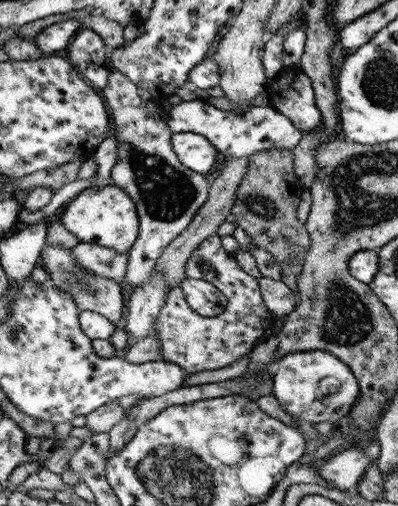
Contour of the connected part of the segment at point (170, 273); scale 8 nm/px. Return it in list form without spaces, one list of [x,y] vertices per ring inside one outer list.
[[[242,156],[237,159],[226,158],[226,163],[221,173],[209,185],[207,200],[196,210],[189,224],[161,251],[159,258],[156,260],[155,270],[164,276],[166,292],[169,288],[185,281],[185,261],[189,258],[191,252],[197,248],[197,245],[208,236],[215,235],[218,226],[230,218],[230,206],[233,204],[233,200],[235,200],[237,186],[243,180],[242,176],[245,170],[247,170],[248,162],[248,156]]]

